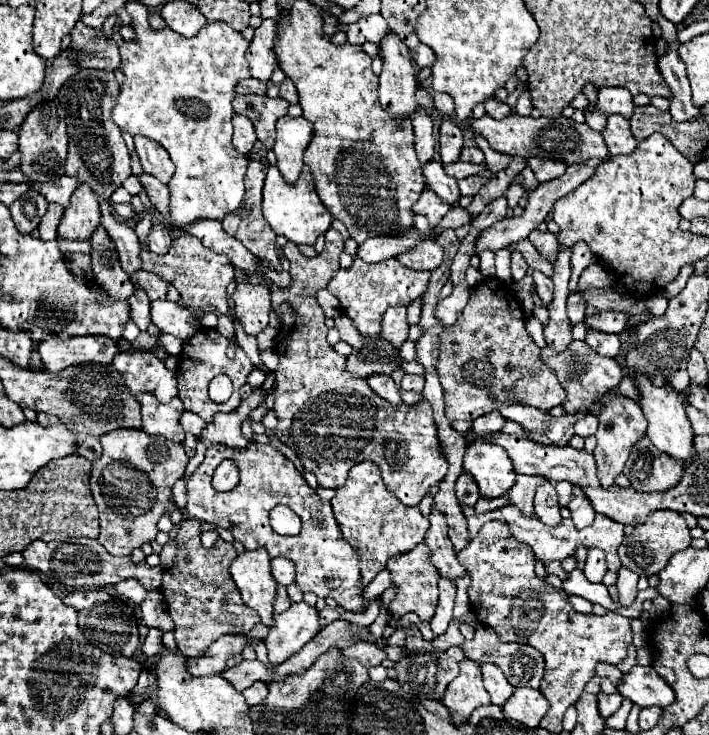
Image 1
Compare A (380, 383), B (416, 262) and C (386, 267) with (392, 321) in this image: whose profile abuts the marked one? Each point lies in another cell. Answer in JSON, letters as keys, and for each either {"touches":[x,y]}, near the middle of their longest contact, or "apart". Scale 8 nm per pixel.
{"A":"apart","B":"apart","C":{"touches":[384,313]}}

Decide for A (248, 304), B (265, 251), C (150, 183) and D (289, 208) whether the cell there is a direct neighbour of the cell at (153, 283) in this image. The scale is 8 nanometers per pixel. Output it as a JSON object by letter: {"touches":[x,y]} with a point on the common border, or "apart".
{"A":"apart","B":"apart","C":"apart","D":"apart"}

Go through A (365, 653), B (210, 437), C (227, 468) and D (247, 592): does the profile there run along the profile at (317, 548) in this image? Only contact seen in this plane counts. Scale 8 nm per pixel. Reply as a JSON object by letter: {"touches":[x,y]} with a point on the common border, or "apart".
{"A":"apart","B":{"touches":[228,445]},"C":{"touches":[236,483]},"D":{"touches":[261,547]}}

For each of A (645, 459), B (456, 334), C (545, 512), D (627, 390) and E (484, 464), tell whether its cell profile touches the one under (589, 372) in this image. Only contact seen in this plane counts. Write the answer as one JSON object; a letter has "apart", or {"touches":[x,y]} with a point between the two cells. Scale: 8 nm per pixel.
{"A":"apart","B":{"touches":[556,376]},"C":"apart","D":{"touches":[617,384]},"E":"apart"}

